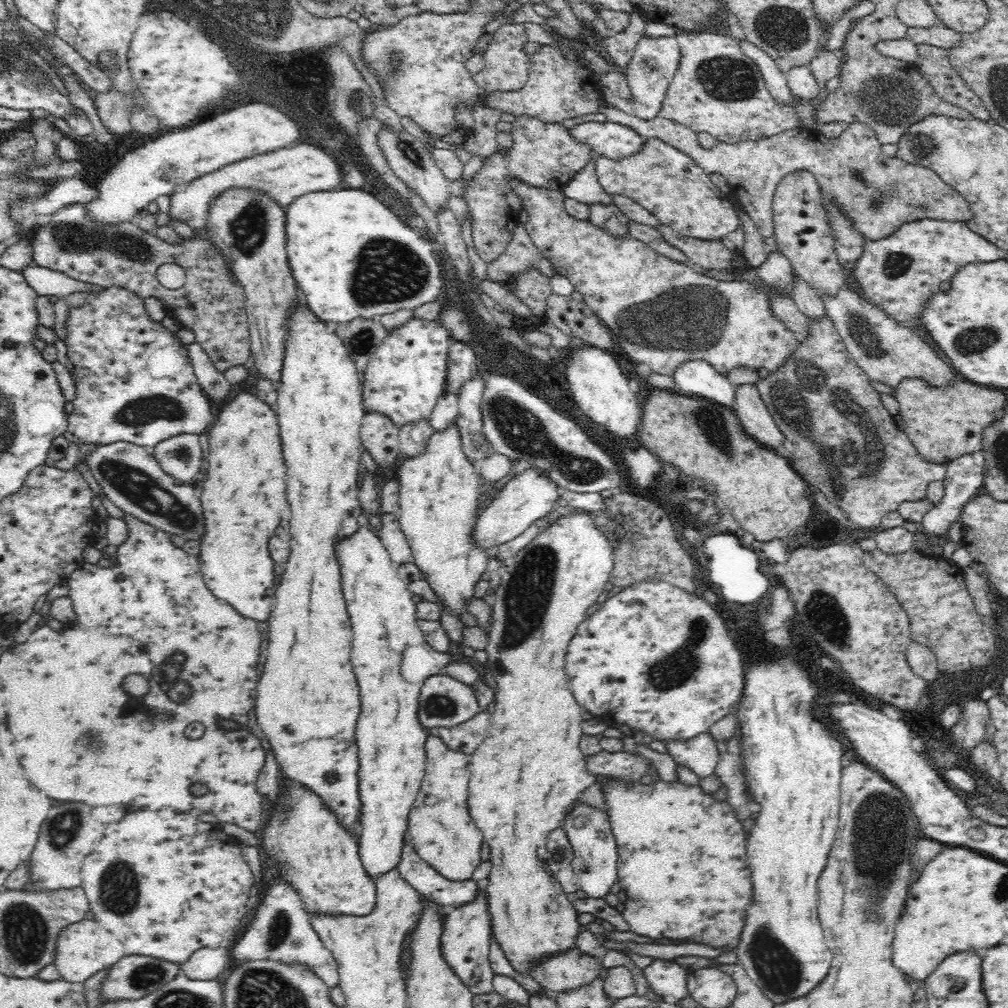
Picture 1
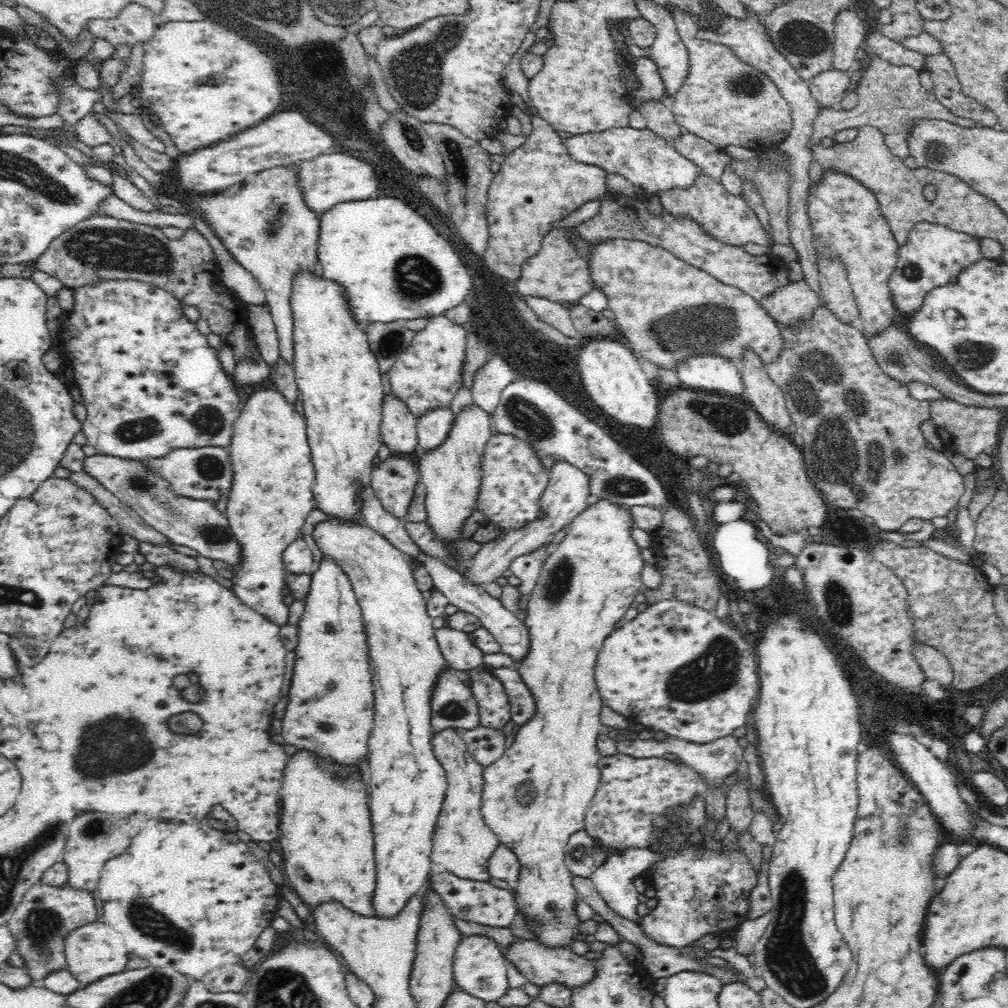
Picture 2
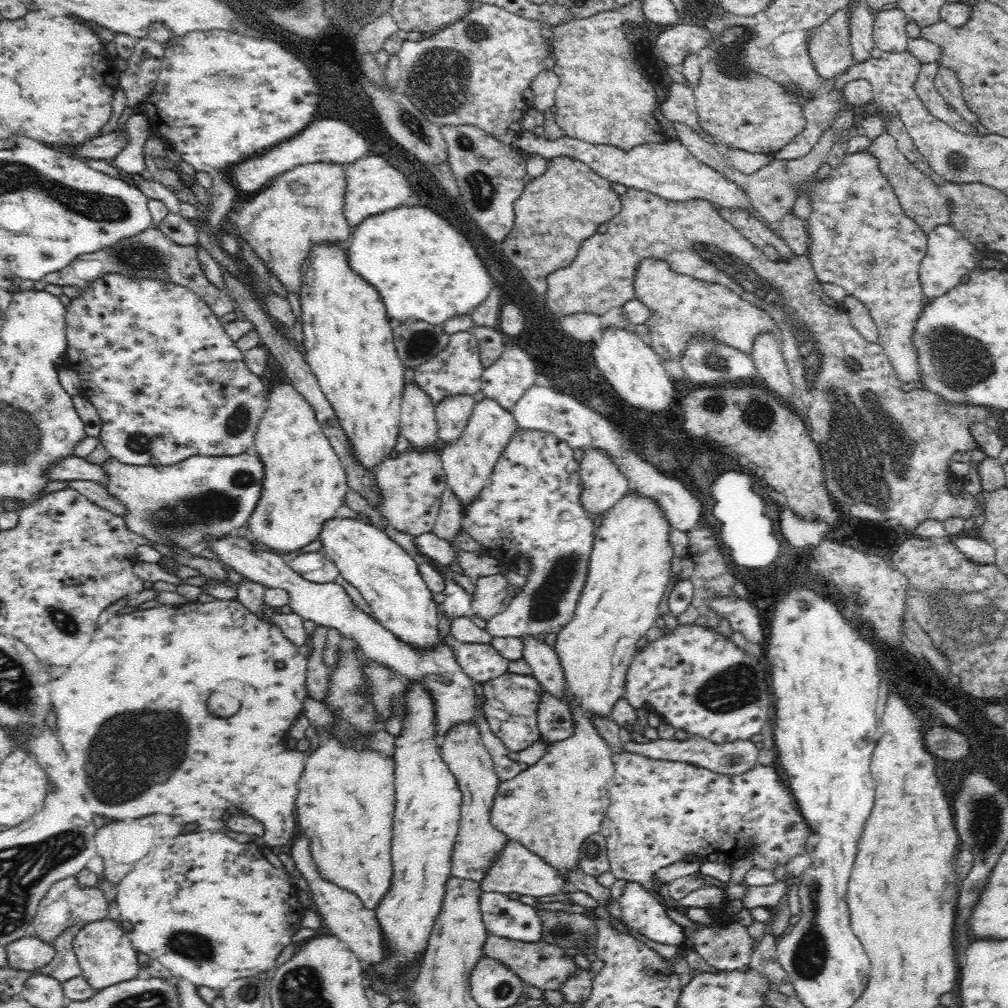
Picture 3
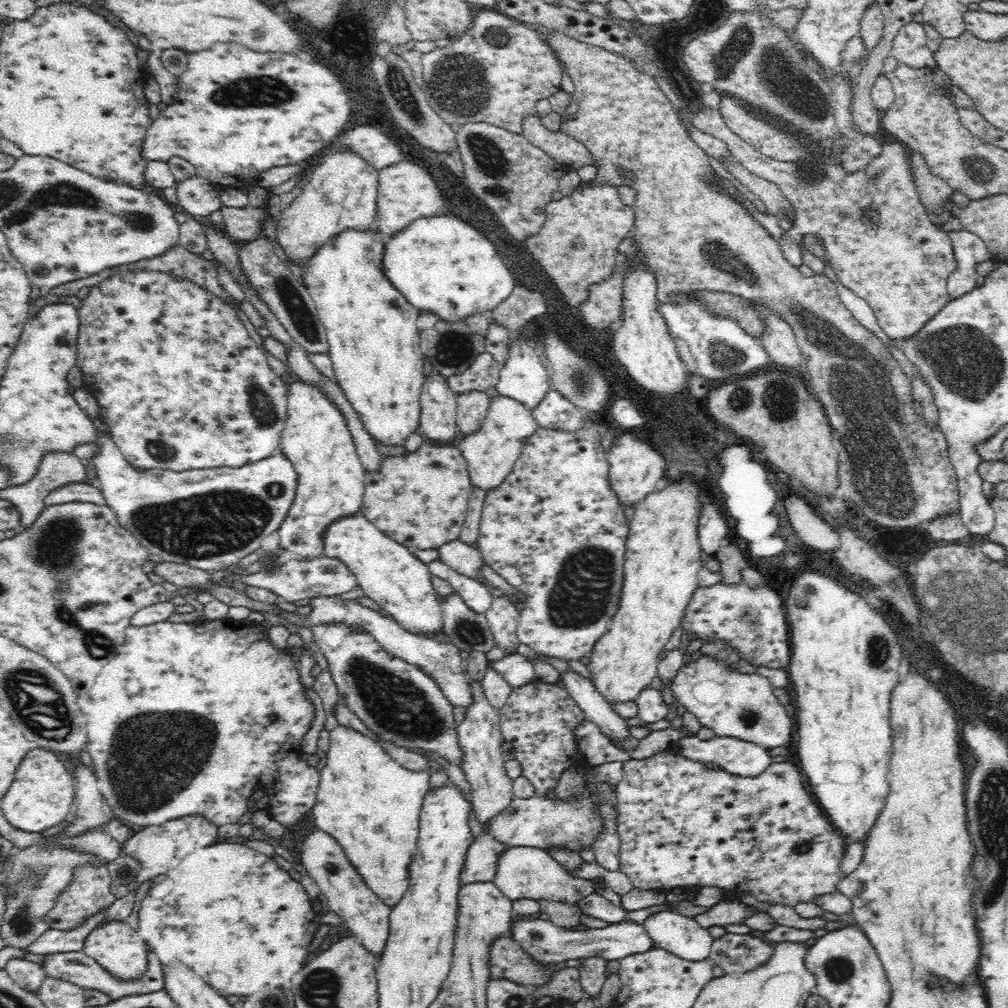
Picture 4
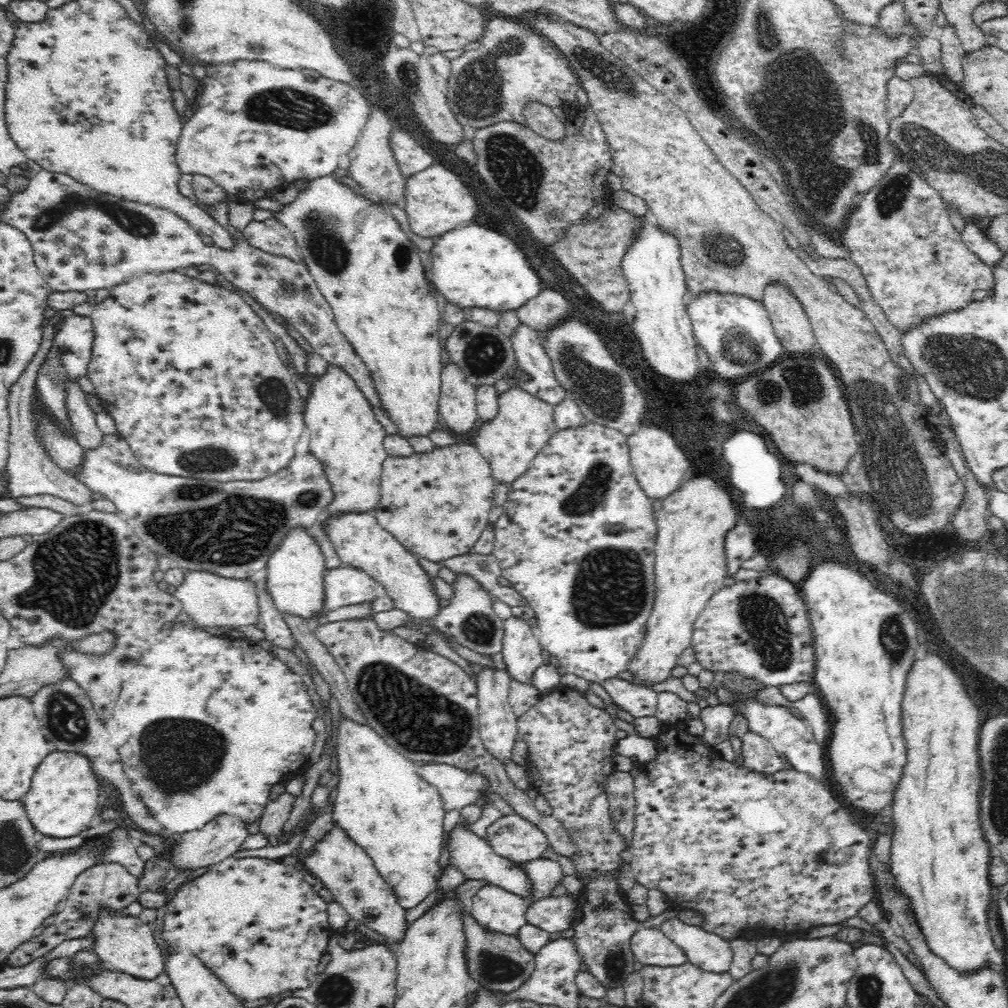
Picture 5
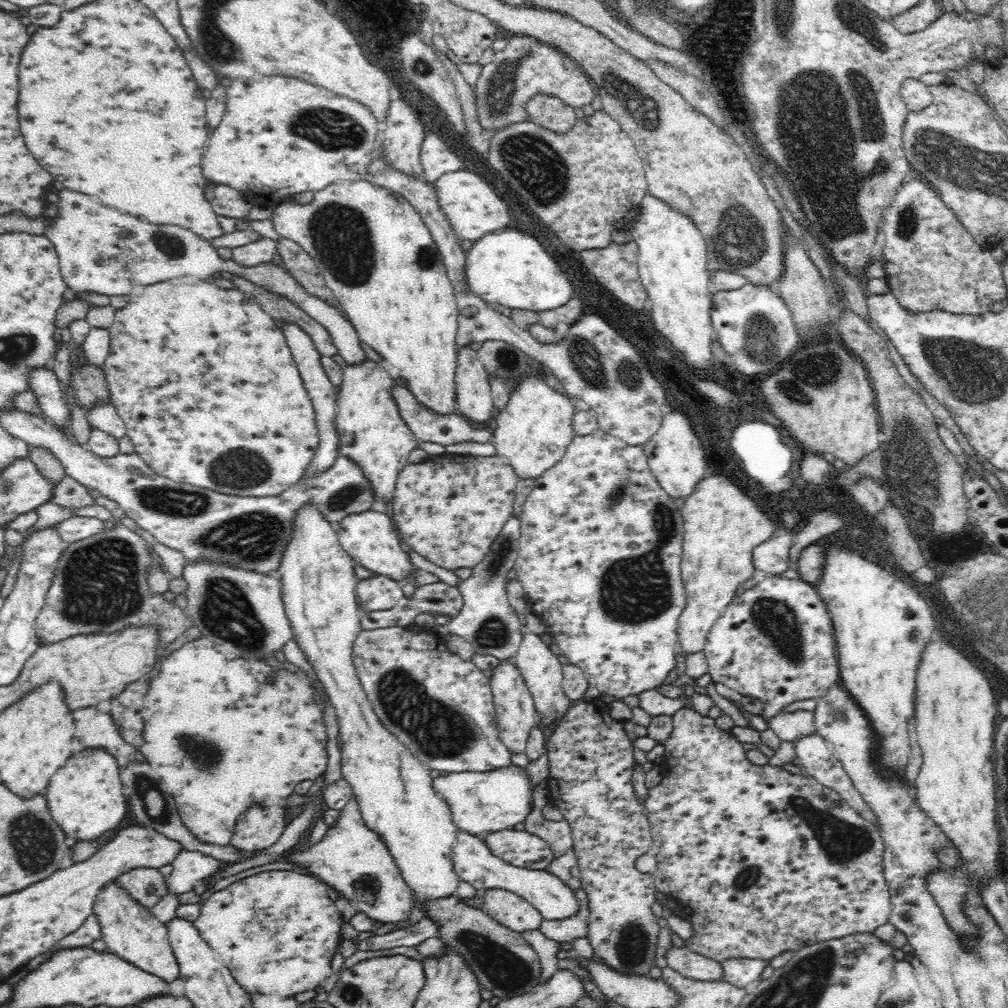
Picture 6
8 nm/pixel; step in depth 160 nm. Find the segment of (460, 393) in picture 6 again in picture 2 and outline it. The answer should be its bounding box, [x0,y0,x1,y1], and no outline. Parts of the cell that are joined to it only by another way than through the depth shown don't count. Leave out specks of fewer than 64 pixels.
[380,395,420,454]

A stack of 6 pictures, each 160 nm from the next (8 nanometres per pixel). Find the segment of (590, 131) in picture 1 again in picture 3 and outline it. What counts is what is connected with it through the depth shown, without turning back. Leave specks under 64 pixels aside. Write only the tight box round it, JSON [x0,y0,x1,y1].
[513,130,784,240]

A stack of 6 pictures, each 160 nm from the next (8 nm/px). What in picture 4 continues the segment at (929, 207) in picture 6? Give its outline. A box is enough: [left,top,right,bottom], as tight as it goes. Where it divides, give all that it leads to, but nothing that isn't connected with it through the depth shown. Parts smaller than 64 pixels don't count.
[693,107,959,340]

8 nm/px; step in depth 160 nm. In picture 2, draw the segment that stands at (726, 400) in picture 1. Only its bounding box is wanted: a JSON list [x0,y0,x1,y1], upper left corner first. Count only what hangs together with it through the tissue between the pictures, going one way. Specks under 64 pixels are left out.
[677,353,744,398]

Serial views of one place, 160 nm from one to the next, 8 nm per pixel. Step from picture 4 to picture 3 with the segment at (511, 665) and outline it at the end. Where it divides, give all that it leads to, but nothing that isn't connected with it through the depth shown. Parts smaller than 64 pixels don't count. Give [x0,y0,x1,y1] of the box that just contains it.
[445,635,512,684]

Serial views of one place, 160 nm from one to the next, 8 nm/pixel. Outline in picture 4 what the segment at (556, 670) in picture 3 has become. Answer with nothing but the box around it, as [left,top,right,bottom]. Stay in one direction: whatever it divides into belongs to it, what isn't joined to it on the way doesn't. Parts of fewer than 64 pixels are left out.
[562,671,629,740]

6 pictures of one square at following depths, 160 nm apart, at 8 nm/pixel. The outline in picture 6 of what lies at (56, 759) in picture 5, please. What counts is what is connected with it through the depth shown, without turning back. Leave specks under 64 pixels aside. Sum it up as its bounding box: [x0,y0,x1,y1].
[44,747,130,841]

